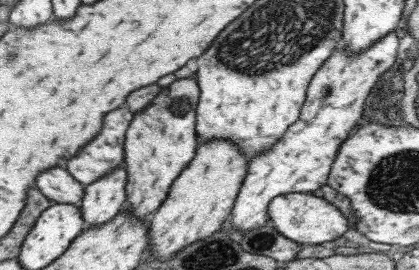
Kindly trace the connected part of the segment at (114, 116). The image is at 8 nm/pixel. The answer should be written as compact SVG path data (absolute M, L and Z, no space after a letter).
M114 109L102 119L102 127L78 155L72 155L62 165L76 180L84 185L109 174L123 163L123 137L132 113L128 109Z

